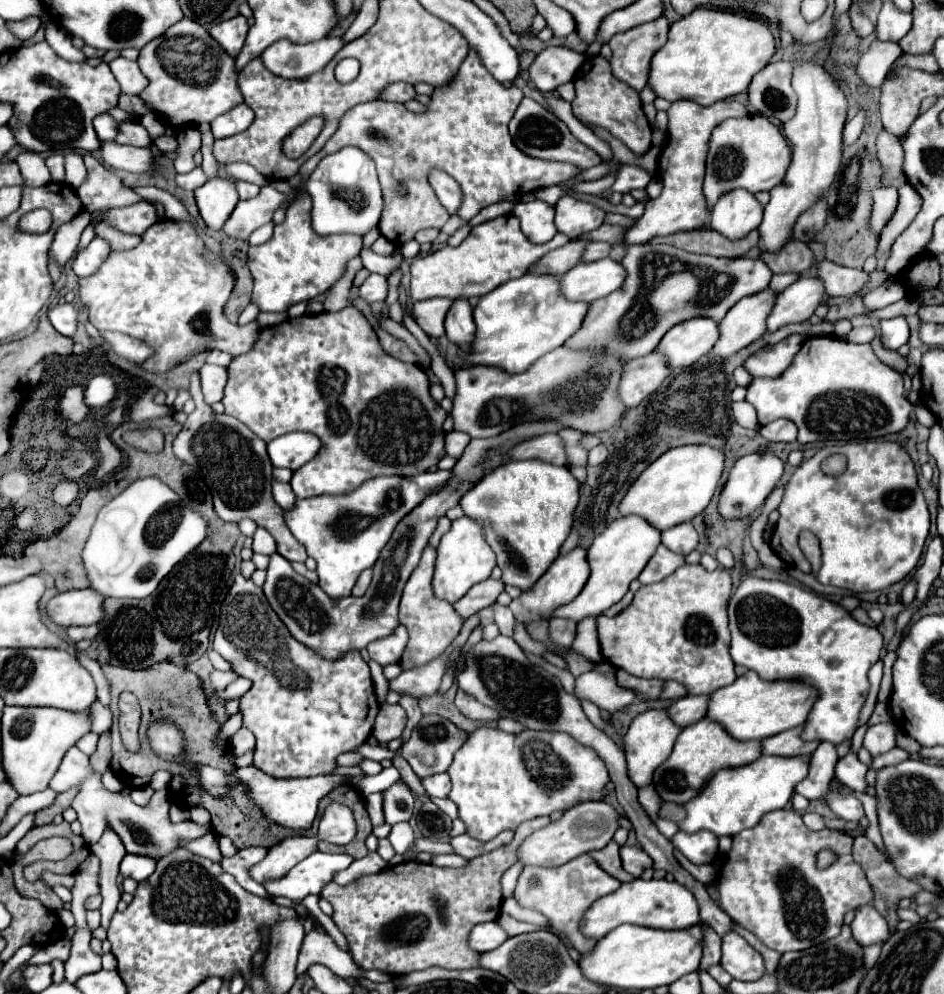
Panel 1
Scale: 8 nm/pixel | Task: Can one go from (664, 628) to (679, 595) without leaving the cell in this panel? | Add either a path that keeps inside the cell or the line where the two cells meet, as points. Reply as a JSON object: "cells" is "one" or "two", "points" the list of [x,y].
{"cells":"one","points":[[672,610]]}

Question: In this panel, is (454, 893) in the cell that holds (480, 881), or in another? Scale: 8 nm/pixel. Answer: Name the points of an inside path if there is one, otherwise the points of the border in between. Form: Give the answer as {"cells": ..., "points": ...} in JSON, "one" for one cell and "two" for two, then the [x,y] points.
{"cells":"one","points":[[466,885]]}

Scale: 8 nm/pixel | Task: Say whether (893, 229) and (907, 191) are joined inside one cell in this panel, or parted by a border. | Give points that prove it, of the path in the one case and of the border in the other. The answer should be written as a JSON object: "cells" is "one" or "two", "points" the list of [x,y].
{"cells":"one","points":[[907,210]]}

